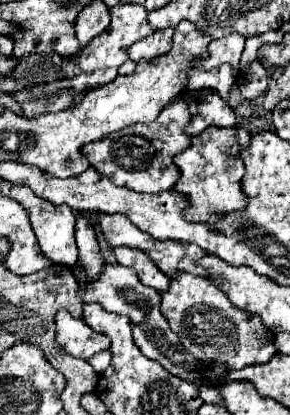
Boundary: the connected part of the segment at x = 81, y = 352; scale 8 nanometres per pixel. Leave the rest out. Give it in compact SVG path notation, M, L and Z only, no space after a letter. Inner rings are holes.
M59 310L55 314L57 322L57 342L61 348L81 360L89 360L93 354L107 350L109 338L105 334L99 334L91 330L83 320L73 318L67 310Z

